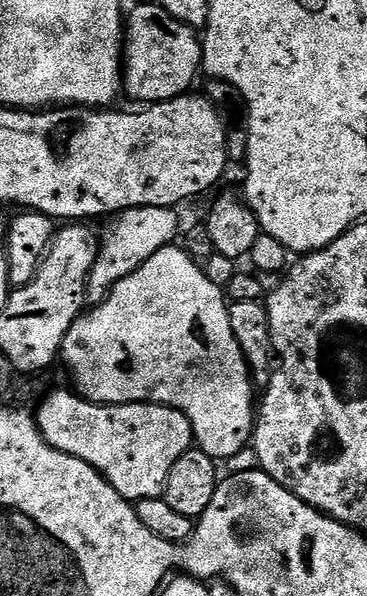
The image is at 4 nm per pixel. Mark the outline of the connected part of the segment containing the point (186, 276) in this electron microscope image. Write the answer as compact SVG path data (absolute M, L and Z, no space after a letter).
M175 244L167 245L162 251L158 251L158 255L150 255L150 259L146 259L146 263L138 271L131 272L130 275L126 275L126 279L119 281L110 290L108 296L93 308L96 309L93 313L85 312L82 320L77 319L72 324L72 332L68 333L64 340L62 361L68 364L68 369L72 372L72 381L77 385L75 388L85 401L92 401L95 405L165 405L171 409L182 411L192 425L195 448L216 458L217 462L224 463L227 457L238 456L243 451L244 444L247 441L249 444L253 440L258 412L258 393L252 390L253 370L248 367L248 360L245 359L244 353L240 349L239 340L234 339L234 327L230 327L229 302L226 300L225 290L221 286L212 289L213 285L214 283L205 275L203 266L193 260L188 252Z

